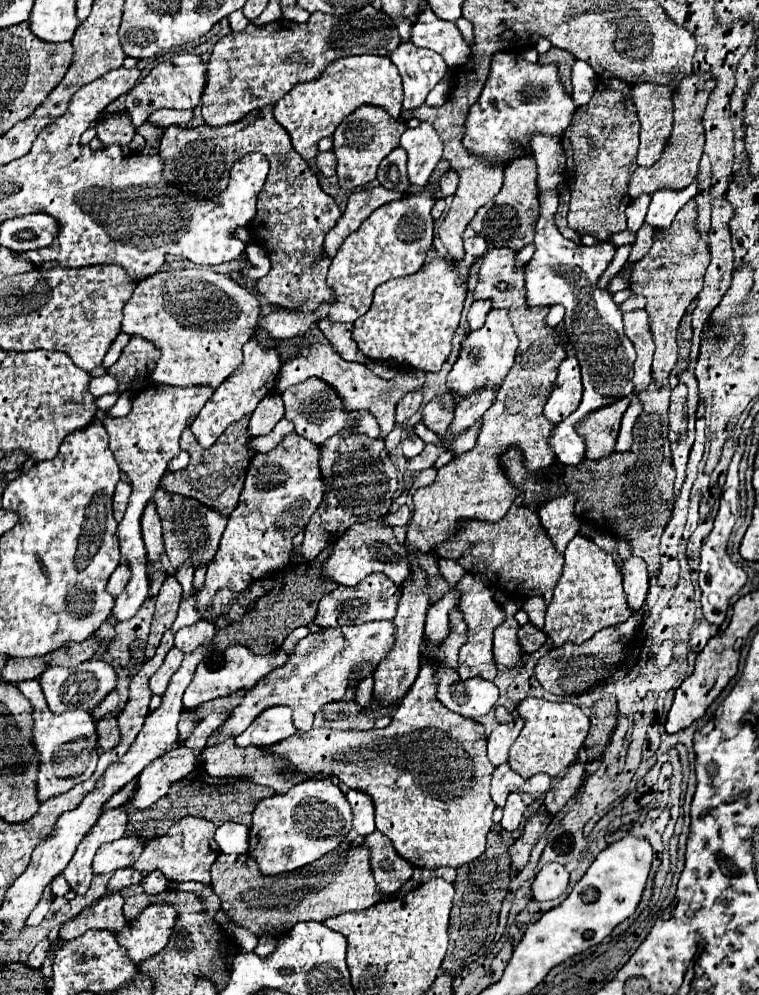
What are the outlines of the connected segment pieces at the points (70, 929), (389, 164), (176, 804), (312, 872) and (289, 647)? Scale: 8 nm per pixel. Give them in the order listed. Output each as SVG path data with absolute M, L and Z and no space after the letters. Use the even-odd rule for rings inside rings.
M120 894L102 896L96 906L84 908L78 918L64 922L60 928L60 936L64 940L70 940L70 938L82 936L86 930L92 930L92 928L102 928L110 932L124 928L126 918L122 914L122 904L124 904L124 898Z
M396 148L386 160L382 160L378 168L378 182L388 188L388 190L398 190L398 192L408 192L410 180L406 174L406 150Z
M198 766L192 774L182 778L180 782L174 782L170 786L170 792L160 798L154 806L138 812L130 812L128 820L128 836L138 836L140 840L150 840L156 836L164 836L172 824L176 824L184 816L196 816L210 820L214 826L222 826L224 822L236 822L244 826L252 826L252 812L256 804L264 798L274 796L276 792L268 786L256 786L246 780L226 780L226 778L212 778L204 772L202 766Z
M344 840L334 848L334 852L322 856L314 864L306 864L306 868L298 868L298 872L286 872L282 876L264 876L258 870L258 864L248 854L220 854L212 868L212 890L220 898L222 910L226 910L234 924L252 930L256 936L262 934L282 934L294 928L298 922L322 922L328 916L336 916L340 912L358 912L366 910L388 896L382 894L374 882L374 874L370 870L370 850L364 840Z
M296 628L286 640L284 640L284 644L282 644L282 650L284 652L288 652L288 654L292 654L294 652L294 648L296 648L296 644L304 638L304 636L308 636L308 628Z

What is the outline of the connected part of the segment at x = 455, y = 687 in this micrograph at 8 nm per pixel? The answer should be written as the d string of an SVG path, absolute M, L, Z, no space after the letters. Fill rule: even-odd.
M440 668L438 672L438 700L452 712L474 718L488 714L498 700L498 688L482 678L460 680L454 670Z

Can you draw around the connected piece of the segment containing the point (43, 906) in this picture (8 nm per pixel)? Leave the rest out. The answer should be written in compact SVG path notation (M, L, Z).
M46 888L46 892L42 894L38 906L30 912L30 916L28 916L28 920L26 920L26 926L38 926L44 918L48 918L48 912L50 912L52 902L54 902L54 894L52 894L50 888Z

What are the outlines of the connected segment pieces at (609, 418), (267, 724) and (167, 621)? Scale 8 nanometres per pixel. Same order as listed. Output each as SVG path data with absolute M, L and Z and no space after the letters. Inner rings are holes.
M630 398L616 400L614 404L592 412L582 424L578 424L578 432L586 438L586 458L600 460L614 452L620 420L630 404Z
M286 706L270 708L250 724L250 728L242 734L236 736L238 746L272 746L288 736L296 734L296 728L292 724L292 710Z
M168 576L166 582L160 588L158 600L156 600L156 614L152 620L152 630L150 630L150 638L146 644L146 658L152 658L156 654L156 648L160 644L162 634L172 626L172 622L176 620L178 614L178 604L182 598L182 586L176 580L176 576Z

